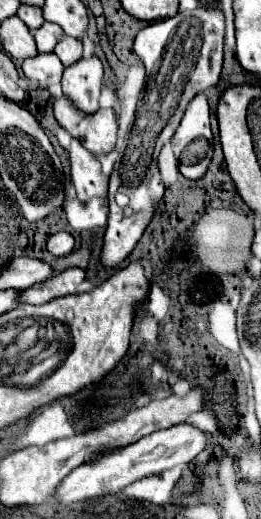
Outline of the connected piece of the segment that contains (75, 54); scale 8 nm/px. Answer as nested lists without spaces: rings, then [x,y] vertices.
[[[63,36],[59,40],[59,44],[55,46],[55,54],[63,62],[63,66],[75,64],[81,58],[81,54],[83,54],[83,44],[81,44],[81,40],[77,40],[73,36]]]

